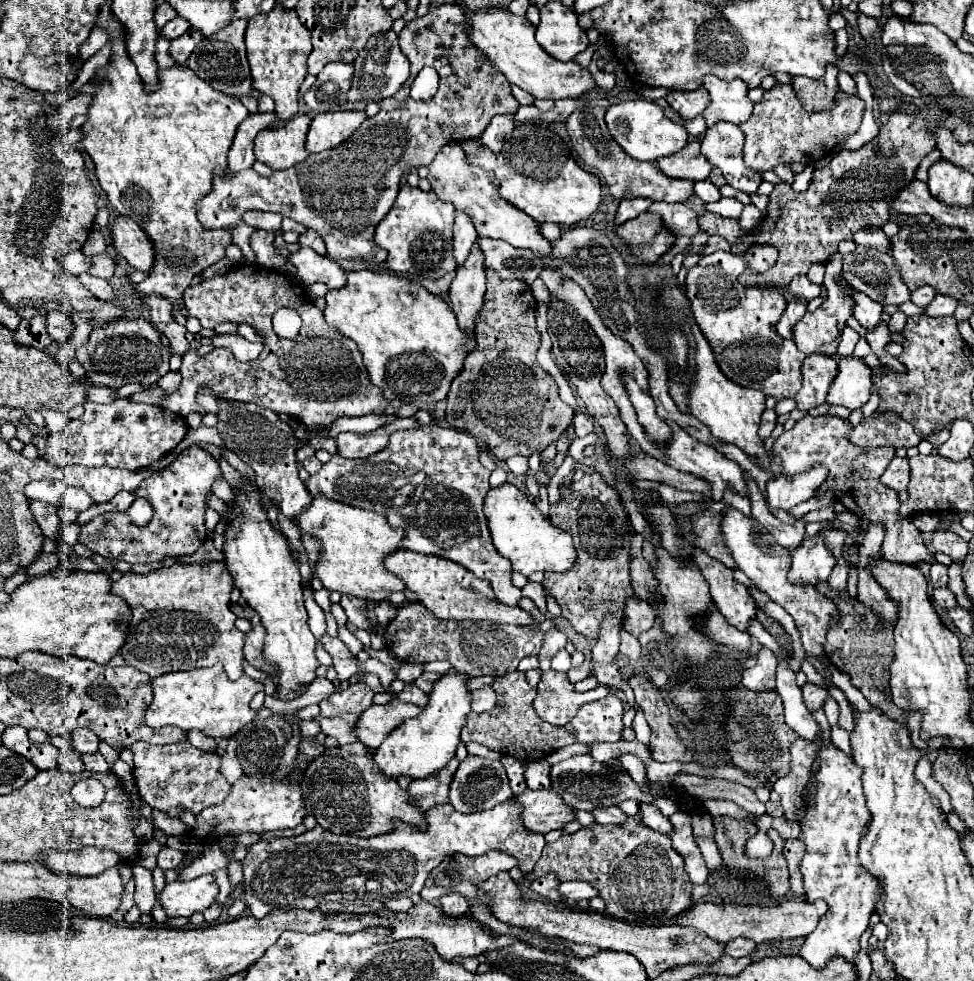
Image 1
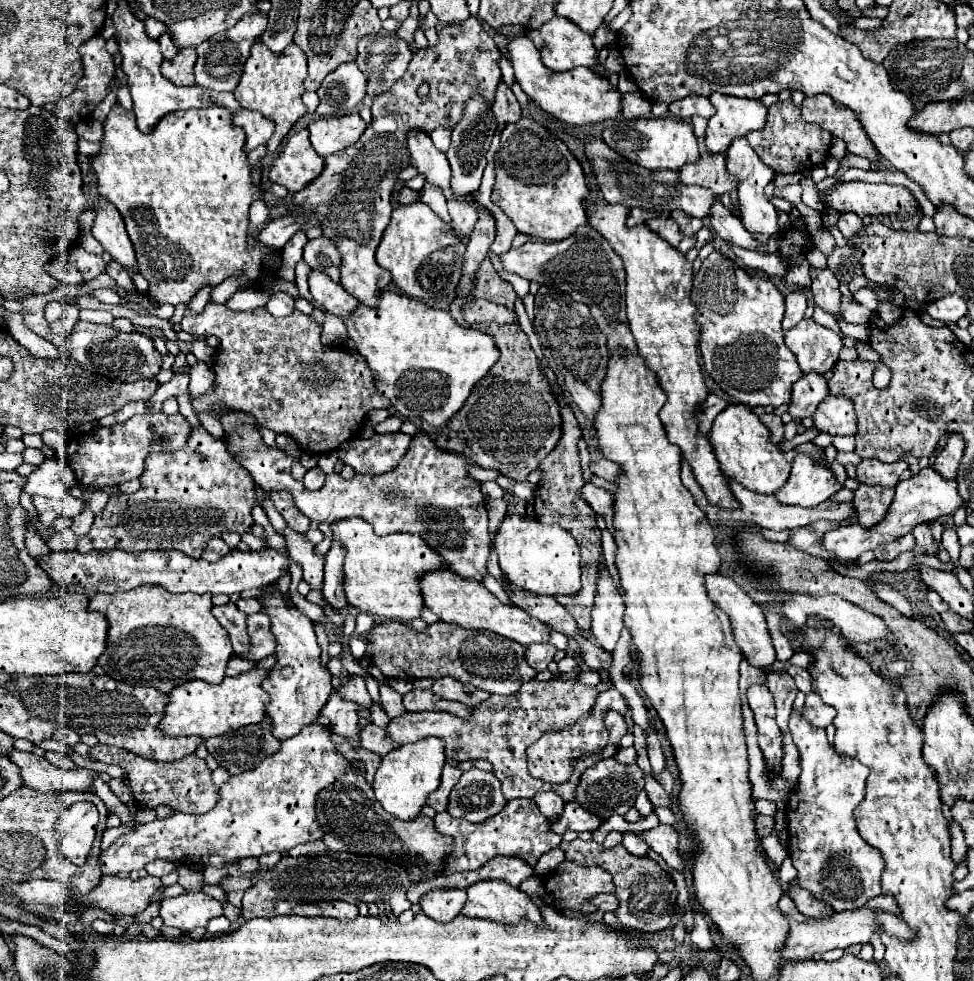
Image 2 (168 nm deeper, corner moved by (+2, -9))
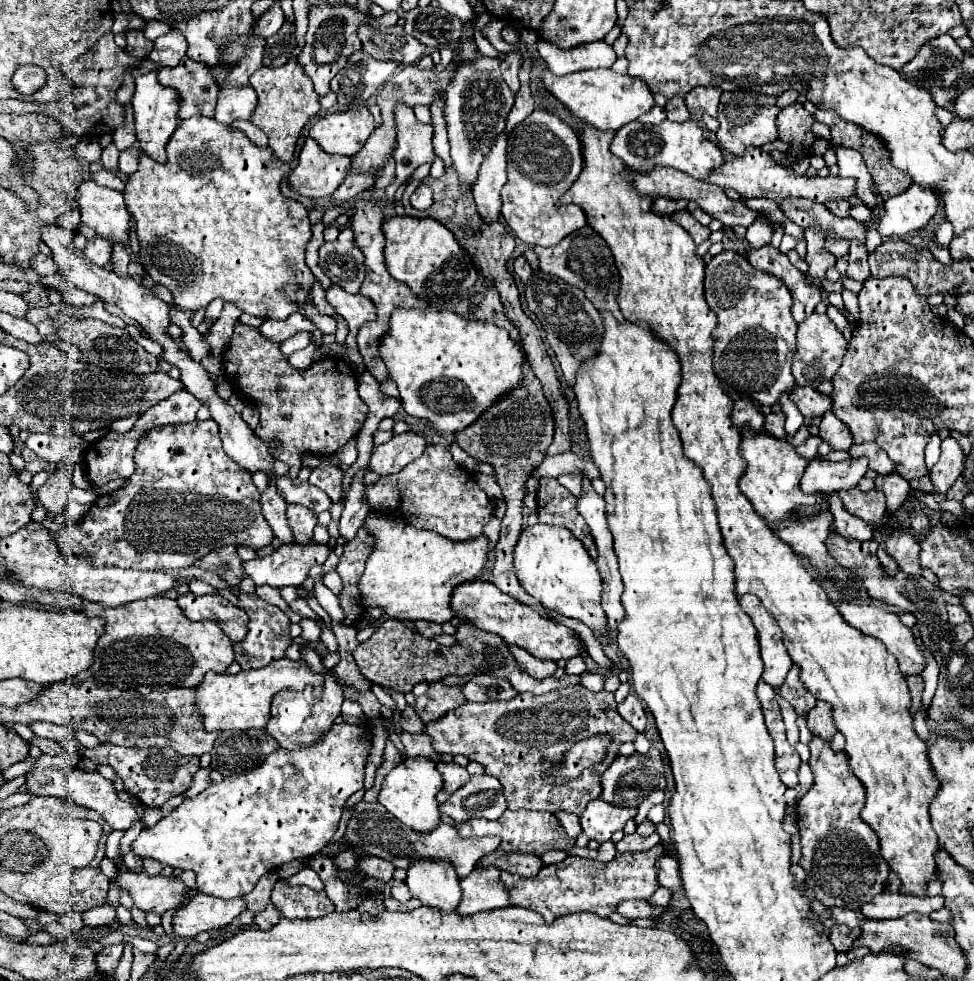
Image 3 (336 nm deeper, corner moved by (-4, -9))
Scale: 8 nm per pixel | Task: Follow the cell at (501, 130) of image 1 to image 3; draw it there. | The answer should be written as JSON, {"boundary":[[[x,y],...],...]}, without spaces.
{"boundary":[[[506,53],[506,59],[500,65],[504,81],[508,83],[508,87],[514,93],[518,93],[518,87],[520,87],[520,83],[518,83],[518,71],[520,71],[520,67],[522,67],[522,57],[518,53]]]}

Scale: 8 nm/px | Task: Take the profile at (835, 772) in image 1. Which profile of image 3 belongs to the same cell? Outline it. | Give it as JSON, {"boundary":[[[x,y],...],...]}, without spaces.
{"boundary":[[[814,737],[810,743],[810,769],[814,773],[814,787],[798,801],[798,827],[800,827],[800,841],[802,841],[802,859],[800,867],[806,871],[806,883],[816,895],[816,899],[824,907],[850,907],[860,911],[860,907],[872,901],[878,895],[888,879],[890,867],[880,855],[878,835],[870,831],[868,823],[862,823],[860,811],[864,807],[866,789],[862,787],[860,779],[850,771],[846,753],[834,753],[826,741]]]}

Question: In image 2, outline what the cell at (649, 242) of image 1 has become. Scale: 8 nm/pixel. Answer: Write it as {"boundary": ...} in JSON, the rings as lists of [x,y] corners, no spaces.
{"boundary":[[[650,219],[646,221],[646,225],[656,233],[660,235],[664,241],[668,241],[674,249],[682,251],[682,253],[688,253],[688,249],[694,247],[696,243],[696,237],[686,237],[678,231],[678,225],[672,221],[672,219]]]}

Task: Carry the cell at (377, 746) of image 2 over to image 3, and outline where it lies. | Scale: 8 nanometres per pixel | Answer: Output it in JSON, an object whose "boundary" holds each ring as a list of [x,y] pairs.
{"boundary":[[[402,733],[400,739],[404,743],[404,751],[406,751],[408,757],[426,757],[426,759],[432,759],[434,763],[440,761],[440,755],[434,751],[434,747],[430,743],[430,737],[426,733],[424,735]]]}

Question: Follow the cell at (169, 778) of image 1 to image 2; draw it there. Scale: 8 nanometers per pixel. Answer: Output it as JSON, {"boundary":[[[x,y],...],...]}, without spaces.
{"boundary":[[[96,745],[90,749],[90,757],[102,763],[114,763],[120,765],[126,771],[126,779],[134,791],[134,799],[140,807],[156,809],[158,805],[168,805],[174,811],[180,813],[206,813],[218,803],[220,789],[212,783],[212,771],[208,769],[206,761],[196,757],[194,753],[172,763],[144,759],[140,755],[134,755],[130,751],[110,747],[110,745]]]}

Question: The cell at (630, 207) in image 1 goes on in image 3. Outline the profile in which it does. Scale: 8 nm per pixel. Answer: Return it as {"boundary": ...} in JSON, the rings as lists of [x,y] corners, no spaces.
{"boundary":[[[658,197],[654,203],[654,211],[660,215],[672,215],[672,213],[680,211],[684,205],[686,205],[686,201],[682,201],[682,199],[674,201],[674,199],[666,199],[666,197]]]}

